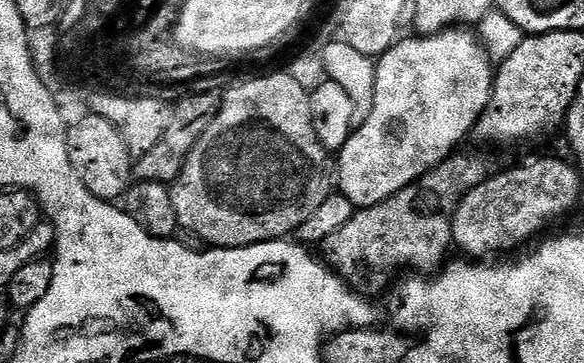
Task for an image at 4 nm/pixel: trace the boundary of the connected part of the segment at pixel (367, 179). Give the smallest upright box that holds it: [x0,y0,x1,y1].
[338,29,494,208]

